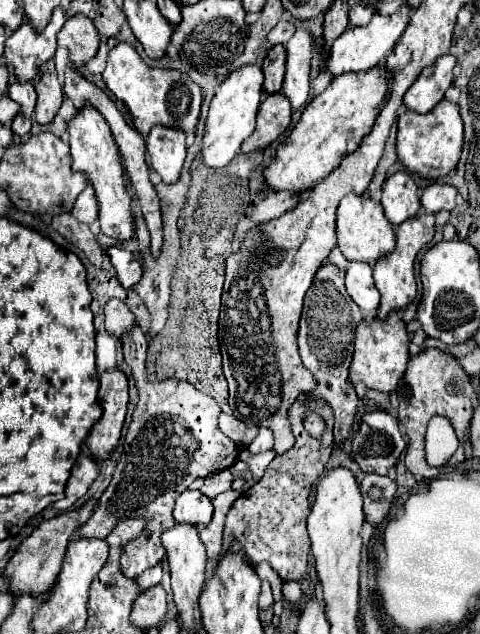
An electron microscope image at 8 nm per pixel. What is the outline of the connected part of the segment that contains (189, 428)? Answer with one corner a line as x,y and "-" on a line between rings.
139,327
123,335
123,355
125,363
133,371
133,379
139,391
139,403
133,411
123,443
123,455
115,467
111,485
99,497
93,515
77,531
79,537
105,539
111,529
123,519
147,519
147,529
135,541
131,541
121,555
121,571
125,577
131,579
135,579
145,569
157,565
165,557
161,533
167,527
175,525
171,511
175,507
179,491
185,491
197,477
207,477
215,471
231,467
239,457
237,445
219,429
217,417
221,413
221,407
213,397
201,393
191,383
181,379
155,383
147,381
147,343
149,341

